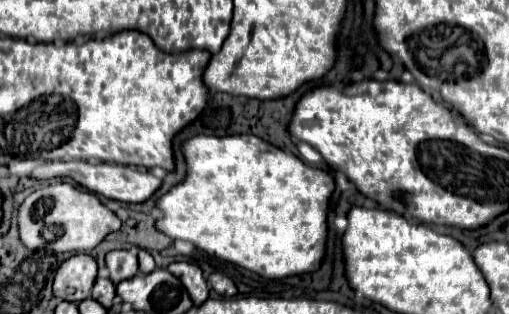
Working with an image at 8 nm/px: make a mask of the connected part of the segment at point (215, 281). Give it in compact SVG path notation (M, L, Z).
M212 273L210 279L208 279L208 283L210 283L210 287L212 287L216 293L220 293L220 295L224 295L224 297L234 297L234 295L238 293L234 281L232 281L230 277L222 275L222 273Z

